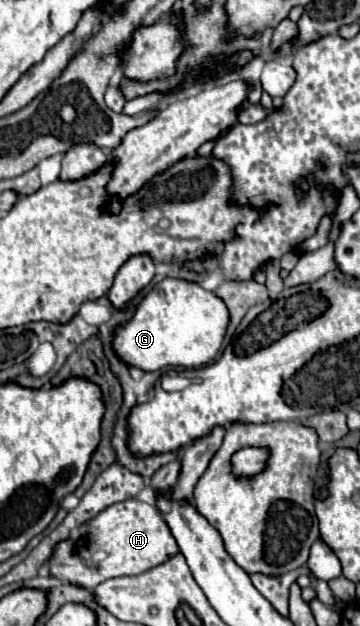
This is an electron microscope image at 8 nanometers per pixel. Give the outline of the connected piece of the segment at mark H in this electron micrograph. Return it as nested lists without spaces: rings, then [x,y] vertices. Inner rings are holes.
[[[138,499],[122,501],[118,505],[104,509],[102,513],[98,513],[98,517],[92,517],[84,525],[82,537],[82,545],[78,545],[78,539],[68,537],[66,541],[60,541],[54,547],[48,559],[50,577],[68,581],[76,587],[94,589],[96,585],[112,577],[140,575],[164,563],[170,555],[178,553],[178,545],[156,507],[142,503]]]

